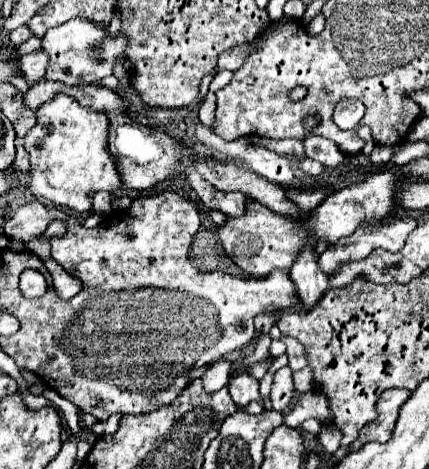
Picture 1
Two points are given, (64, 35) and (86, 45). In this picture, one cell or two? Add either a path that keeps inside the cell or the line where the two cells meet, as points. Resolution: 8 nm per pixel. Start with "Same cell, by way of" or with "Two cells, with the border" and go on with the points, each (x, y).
Same cell, by way of (75, 39)

